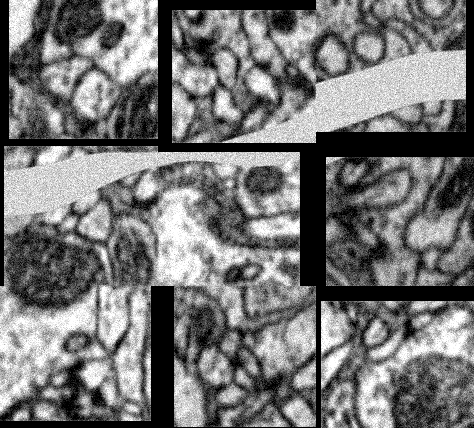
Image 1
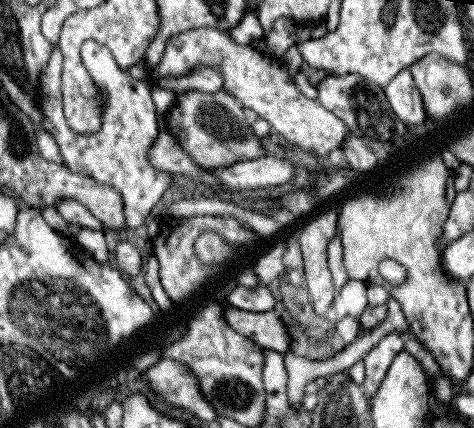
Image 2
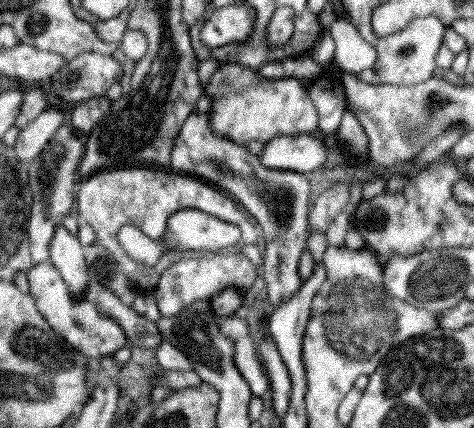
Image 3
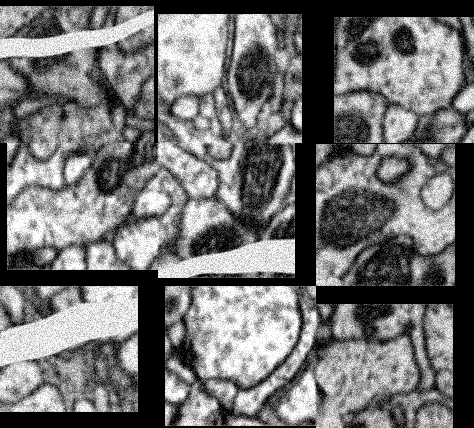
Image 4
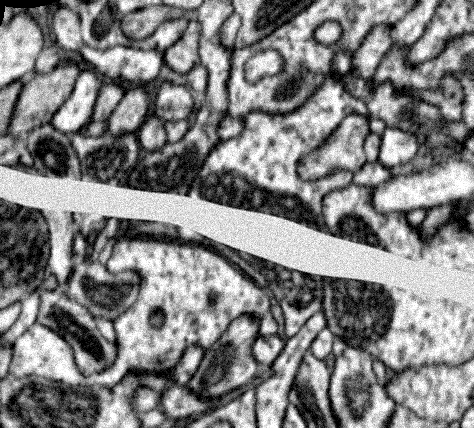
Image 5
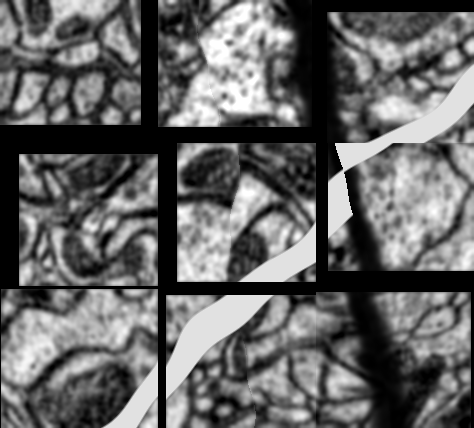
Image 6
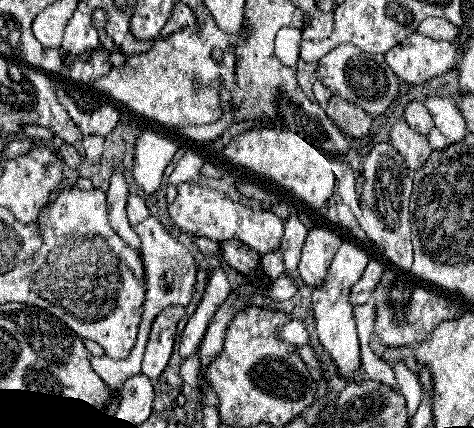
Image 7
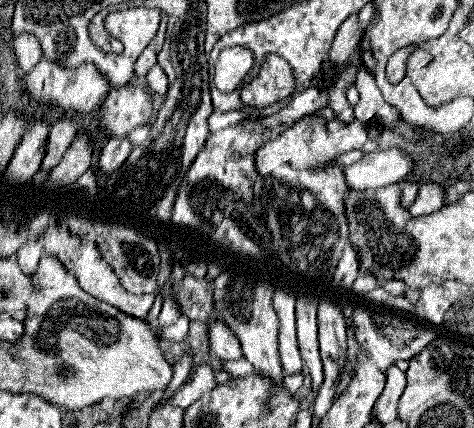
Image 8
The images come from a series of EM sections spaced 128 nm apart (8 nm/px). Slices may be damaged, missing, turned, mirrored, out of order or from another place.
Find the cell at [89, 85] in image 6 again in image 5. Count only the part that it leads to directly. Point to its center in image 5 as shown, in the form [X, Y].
[131, 114]

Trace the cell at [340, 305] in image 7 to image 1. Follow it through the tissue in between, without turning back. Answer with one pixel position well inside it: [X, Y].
[187, 397]

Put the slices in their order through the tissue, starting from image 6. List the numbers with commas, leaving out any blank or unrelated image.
6, 5, 8, 3, 7, 1, 2, 4

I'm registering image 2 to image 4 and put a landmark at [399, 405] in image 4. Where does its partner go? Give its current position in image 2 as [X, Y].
[175, 103]

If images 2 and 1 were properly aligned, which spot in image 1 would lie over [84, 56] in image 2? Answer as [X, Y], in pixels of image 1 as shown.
[396, 121]

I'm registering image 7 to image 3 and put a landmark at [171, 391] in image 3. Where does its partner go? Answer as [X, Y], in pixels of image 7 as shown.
[267, 338]

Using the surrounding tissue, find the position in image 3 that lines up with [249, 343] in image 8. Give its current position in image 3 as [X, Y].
[211, 364]

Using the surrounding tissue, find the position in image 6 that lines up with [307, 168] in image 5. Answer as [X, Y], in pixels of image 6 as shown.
[281, 91]

